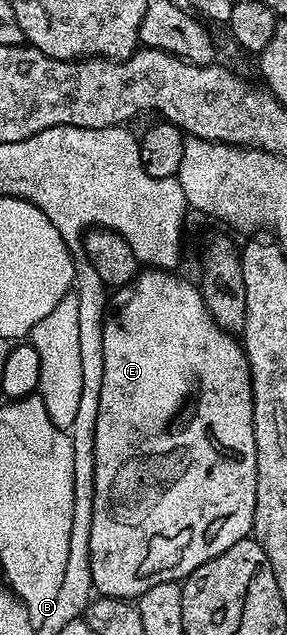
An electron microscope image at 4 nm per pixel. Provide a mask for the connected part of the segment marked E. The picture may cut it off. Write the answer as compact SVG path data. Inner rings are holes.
M149 268L138 271L136 278L126 284L125 287L116 289L111 296L111 311L106 315L101 325L101 353L103 354L103 374L101 375L101 389L99 390L99 406L95 418L95 430L93 431L93 483L91 485L91 534L89 542L89 561L91 562L91 578L93 588L101 596L116 596L119 600L132 601L139 598L151 586L159 586L163 582L181 582L199 566L203 566L205 560L215 558L223 554L235 542L246 539L253 530L253 515L255 514L255 482L257 481L257 459L255 458L255 434L253 433L253 391L251 390L251 374L249 373L249 359L245 357L245 349L239 343L236 335L229 335L216 324L215 318L208 312L201 289L196 283L188 284L185 280L173 276L172 271L159 268Z

